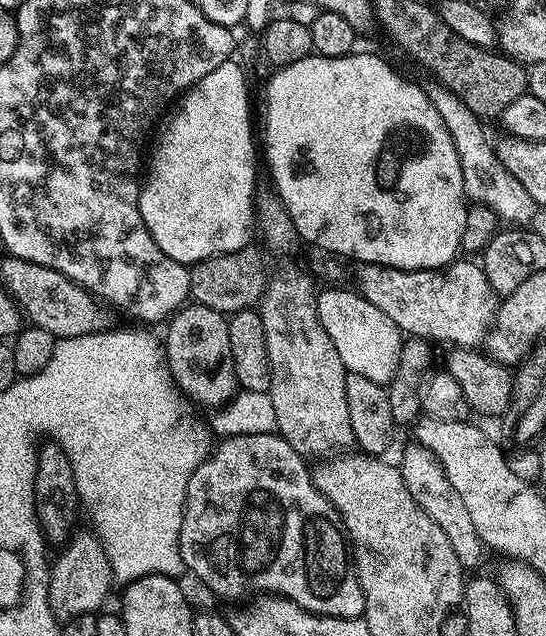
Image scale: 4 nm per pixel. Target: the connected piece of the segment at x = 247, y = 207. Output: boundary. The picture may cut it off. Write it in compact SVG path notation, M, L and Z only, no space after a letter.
M232 59L221 63L221 67L213 67L213 71L209 71L209 75L205 75L205 79L201 79L196 85L191 86L186 93L182 94L181 100L178 102L178 105L180 104L179 110L171 118L169 118L170 116L166 118L166 121L168 120L167 126L163 130L161 130L162 128L158 130L158 133L160 132L159 138L156 139L155 146L153 146L154 141L150 146L149 160L145 165L145 180L139 190L141 219L145 219L145 227L149 227L149 235L153 235L157 247L161 247L161 251L165 251L165 255L169 255L169 259L188 267L195 266L199 261L207 260L219 253L237 251L241 247L252 244L251 229L253 233L257 225L255 219L257 137L256 134L255 137L251 134L251 97L247 94L247 77L243 74L243 69L237 61Z

